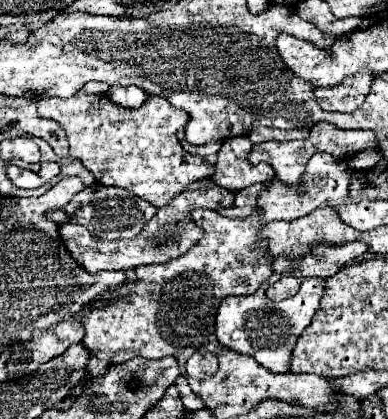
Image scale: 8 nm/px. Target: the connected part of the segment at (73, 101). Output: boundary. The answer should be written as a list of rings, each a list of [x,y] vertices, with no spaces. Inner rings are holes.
[[[78,91],[78,95],[68,97],[68,99],[55,97],[38,99],[37,113],[40,117],[54,119],[56,123],[60,123],[70,143],[70,155],[74,159],[80,159],[86,165],[86,169],[92,171],[98,183],[124,187],[156,207],[168,205],[180,191],[184,191],[186,185],[198,179],[206,179],[214,171],[214,167],[208,165],[204,159],[198,159],[184,151],[176,133],[181,127],[186,126],[189,115],[182,109],[174,109],[160,95],[148,97],[146,103],[138,109],[122,109],[116,103],[110,103],[110,99],[104,95],[86,95],[84,91]]]

